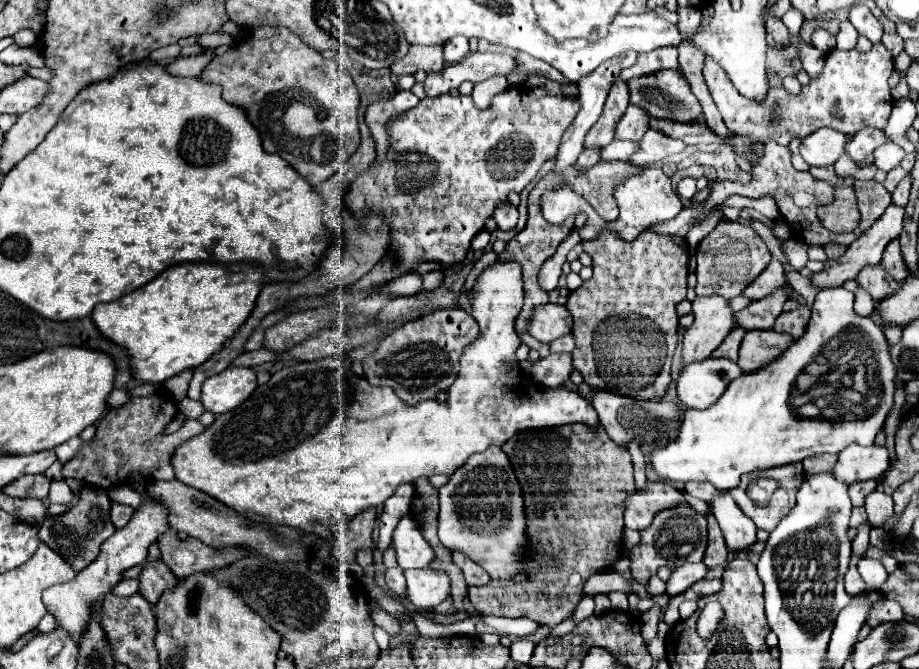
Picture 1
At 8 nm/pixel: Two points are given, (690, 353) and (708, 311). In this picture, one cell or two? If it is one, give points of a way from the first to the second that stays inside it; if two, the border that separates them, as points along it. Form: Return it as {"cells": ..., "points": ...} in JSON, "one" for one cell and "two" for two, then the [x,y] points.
{"cells":"one","points":[[690,352]]}

